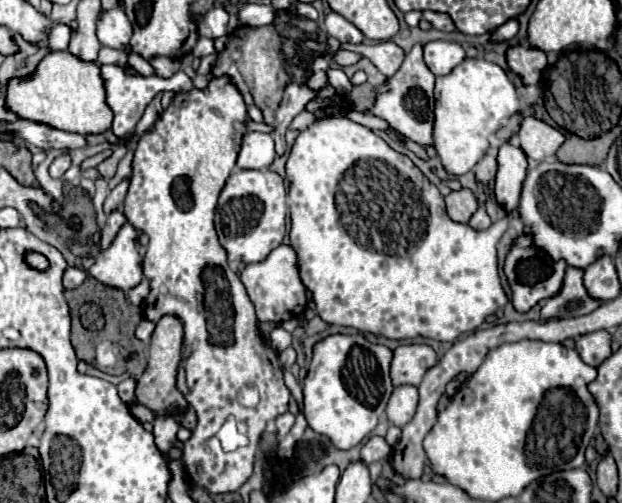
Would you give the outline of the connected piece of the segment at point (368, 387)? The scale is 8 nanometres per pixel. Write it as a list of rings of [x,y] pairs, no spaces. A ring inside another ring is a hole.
[[[362,334],[328,336],[314,346],[314,356],[304,378],[304,416],[308,426],[326,436],[338,450],[360,444],[378,424],[392,394],[392,350],[370,344]]]

